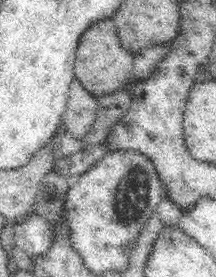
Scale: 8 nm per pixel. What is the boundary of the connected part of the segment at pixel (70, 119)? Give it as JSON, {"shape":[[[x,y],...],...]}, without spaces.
{"shape":[[[76,78],[69,84],[66,110],[61,121],[66,125],[67,131],[72,137],[82,141],[82,138],[86,137],[88,131],[93,127],[97,102],[96,98],[82,89],[80,82]]]}

